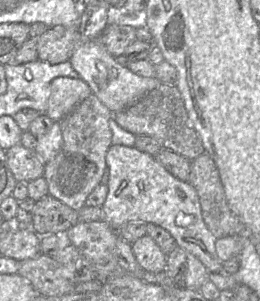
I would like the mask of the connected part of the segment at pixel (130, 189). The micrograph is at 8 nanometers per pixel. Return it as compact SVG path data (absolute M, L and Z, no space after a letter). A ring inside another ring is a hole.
M111 145L106 154L108 193L102 205L105 222L118 231L130 221L141 220L166 229L178 246L196 256L209 273L220 273L223 261L215 249L217 238L206 226L196 189L171 174L154 156L134 146Z

